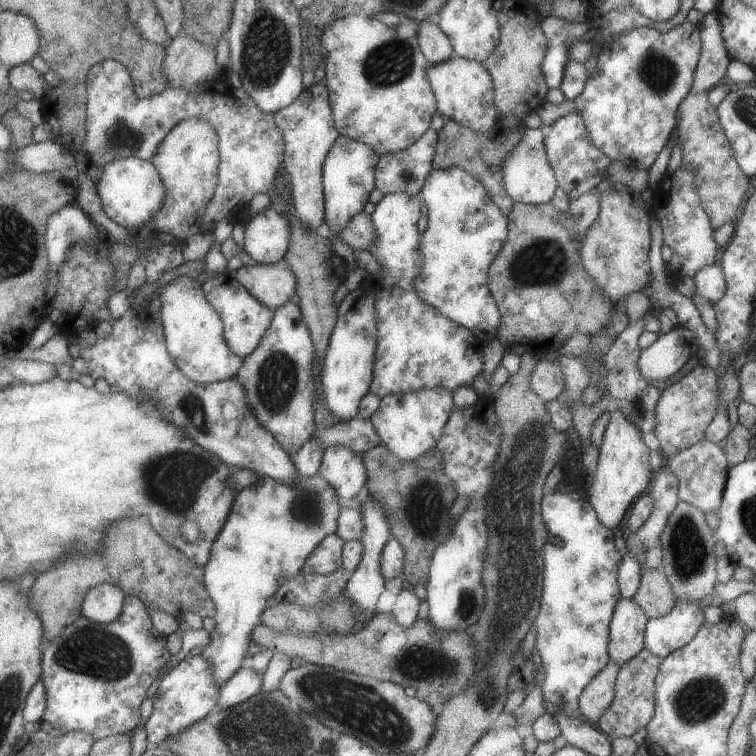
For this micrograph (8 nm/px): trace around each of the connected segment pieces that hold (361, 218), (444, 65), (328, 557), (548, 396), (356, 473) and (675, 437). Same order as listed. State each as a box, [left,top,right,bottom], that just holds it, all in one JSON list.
[[340,213,377,252],[427,56,501,132],[303,534,345,575],[530,361,564,404],[320,445,369,498],[652,362,716,459]]

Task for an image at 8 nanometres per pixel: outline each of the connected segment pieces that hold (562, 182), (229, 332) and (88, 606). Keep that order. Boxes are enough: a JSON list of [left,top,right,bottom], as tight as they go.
[[544,112,610,199],[203,273,275,358],[82,583,126,624]]

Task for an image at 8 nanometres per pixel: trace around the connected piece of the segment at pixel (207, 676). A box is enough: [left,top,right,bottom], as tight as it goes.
[145,654,224,746]

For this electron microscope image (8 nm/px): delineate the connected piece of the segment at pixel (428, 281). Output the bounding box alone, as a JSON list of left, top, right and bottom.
[413,167,508,334]

